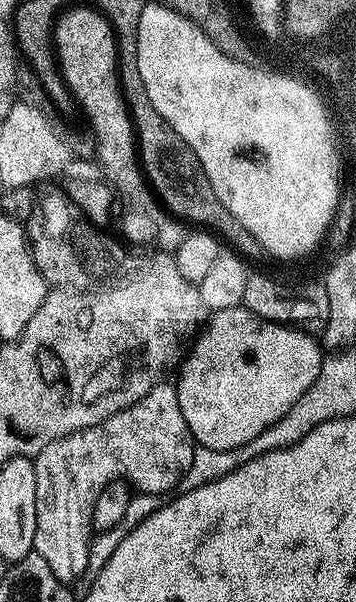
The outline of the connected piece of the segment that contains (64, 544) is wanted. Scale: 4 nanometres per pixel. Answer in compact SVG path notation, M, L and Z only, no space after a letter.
M165 384L152 387L136 404L116 412L116 416L108 416L108 420L104 420L100 424L77 430L68 436L52 440L52 444L48 444L48 448L41 450L33 459L34 467L36 468L36 536L34 537L33 553L44 556L44 560L48 560L48 568L52 568L52 572L56 572L56 576L61 582L73 583L82 575L84 564L88 562L88 548L90 547L90 539L92 537L92 504L96 500L96 496L100 496L100 492L108 483L119 480L131 483L135 491L144 494L165 495L167 493L166 490L172 489L173 486L177 487L188 472L188 468L194 459L195 445L196 443L193 436L190 435L188 424L184 424L184 412L180 412L180 400L178 399L177 389L173 385L165 386Z

